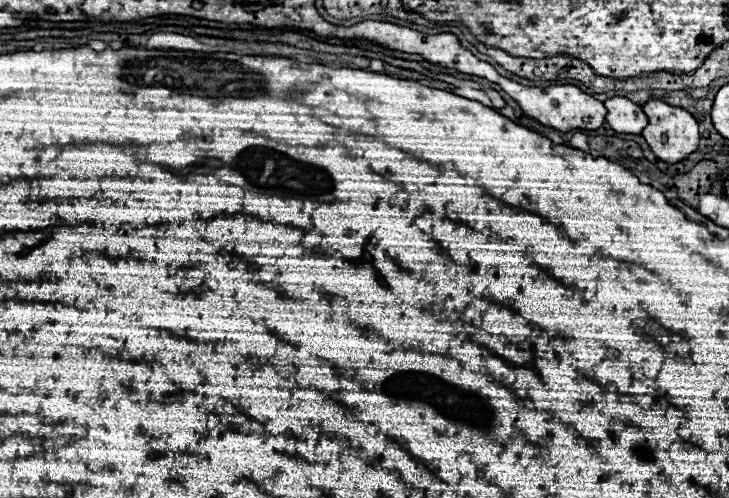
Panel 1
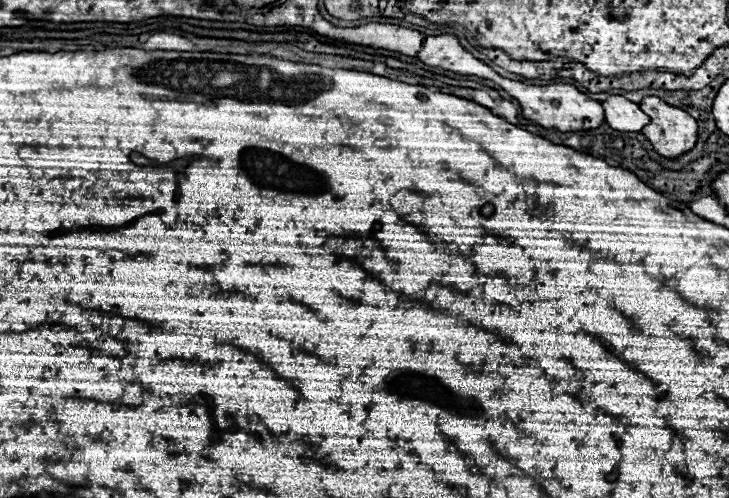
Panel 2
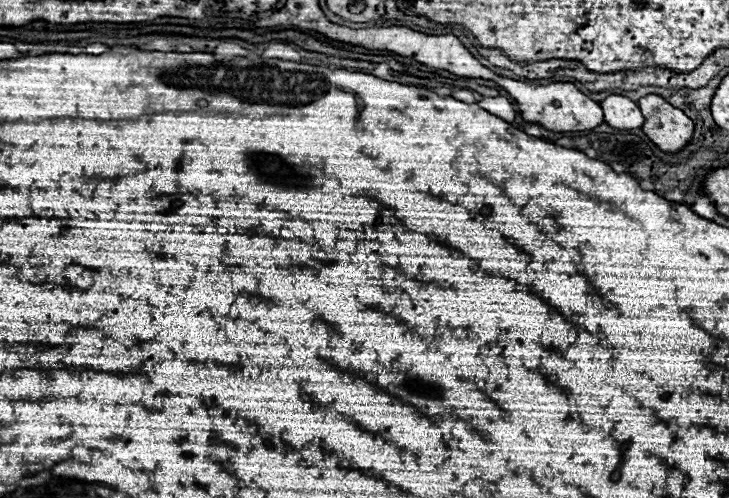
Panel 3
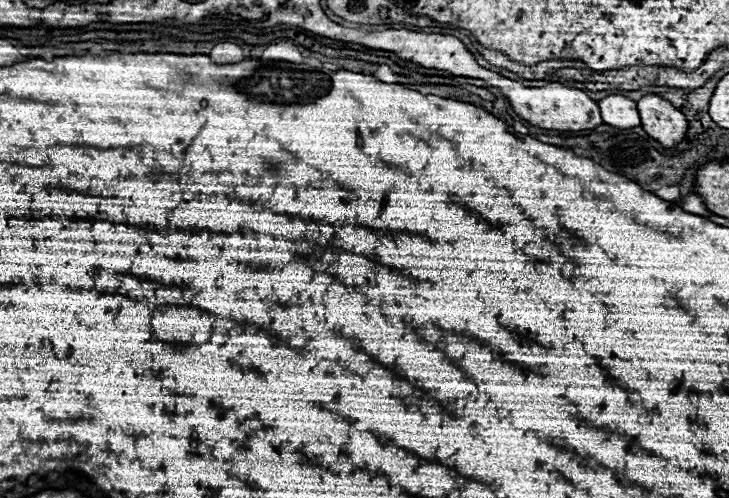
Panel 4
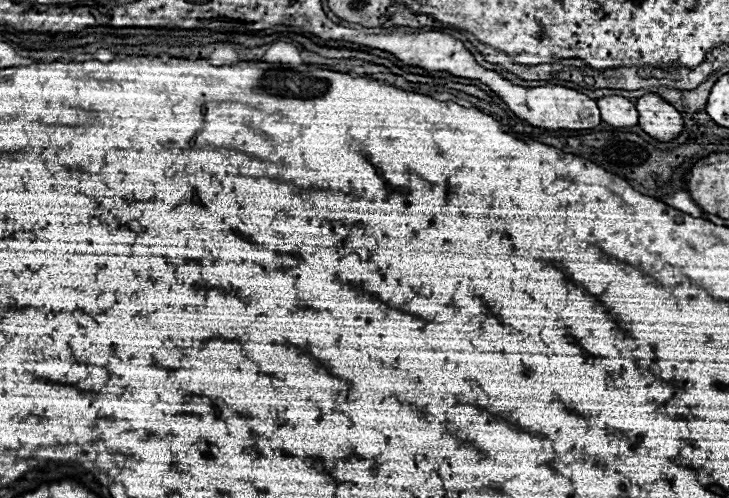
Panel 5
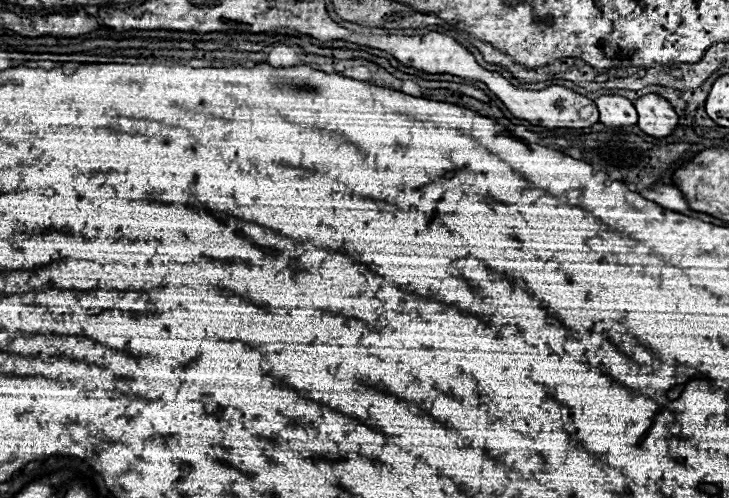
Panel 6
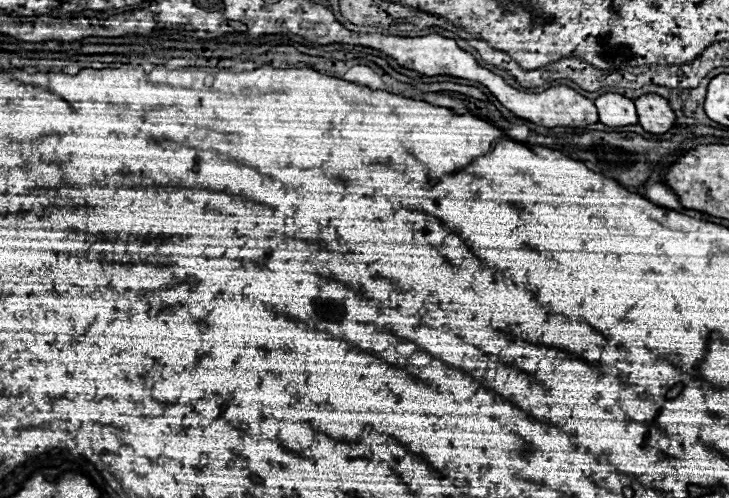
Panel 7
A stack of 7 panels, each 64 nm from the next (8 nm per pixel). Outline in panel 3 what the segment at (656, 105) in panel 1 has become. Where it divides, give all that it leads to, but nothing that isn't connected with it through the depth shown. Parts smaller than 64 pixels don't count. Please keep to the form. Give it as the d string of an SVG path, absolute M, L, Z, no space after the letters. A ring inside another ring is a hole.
M656 94L640 98L638 106L646 118L642 126L644 134L662 152L678 152L690 144L694 134L694 122L682 110L674 108Z

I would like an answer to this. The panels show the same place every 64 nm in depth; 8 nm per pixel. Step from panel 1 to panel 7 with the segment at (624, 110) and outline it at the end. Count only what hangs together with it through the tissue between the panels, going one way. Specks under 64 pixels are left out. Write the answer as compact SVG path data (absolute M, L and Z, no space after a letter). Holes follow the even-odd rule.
M602 94L600 98L594 100L600 122L606 126L630 126L638 122L638 114L634 108L634 100L620 96L620 94Z

